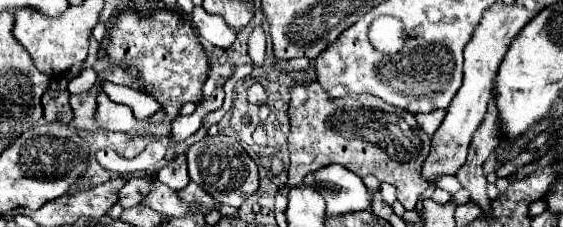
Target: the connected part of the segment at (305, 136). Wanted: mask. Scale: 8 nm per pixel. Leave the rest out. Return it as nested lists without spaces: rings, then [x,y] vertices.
[[[316,81],[310,89],[294,87],[290,95],[290,187],[298,185],[300,177],[312,169],[338,163],[358,177],[372,173],[380,181],[392,183],[398,189],[398,201],[406,209],[416,207],[418,197],[430,185],[422,177],[422,163],[430,151],[430,135],[418,127],[412,113],[396,109],[380,97],[364,93],[350,93],[340,99],[332,99]]]

